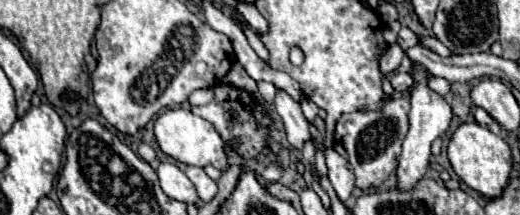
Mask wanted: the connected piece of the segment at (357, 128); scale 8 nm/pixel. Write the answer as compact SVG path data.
M399 98L397 102L385 102L383 108L375 112L351 112L339 118L333 148L339 154L347 156L349 164L355 170L357 188L375 190L395 172L397 158L401 154L401 142L409 128L407 112L409 112L409 100Z

